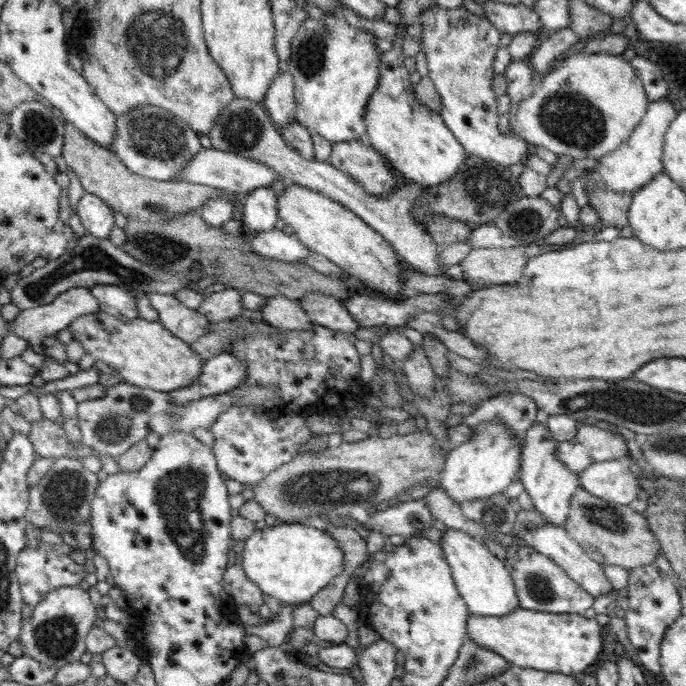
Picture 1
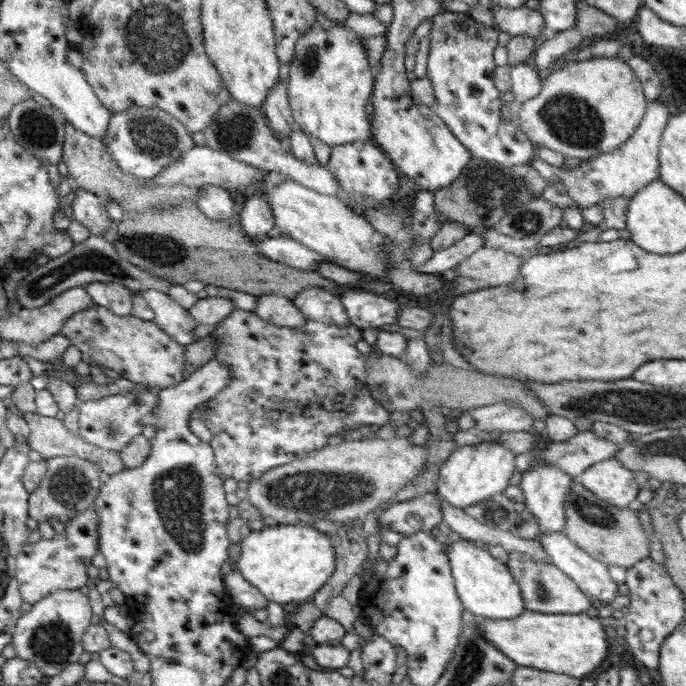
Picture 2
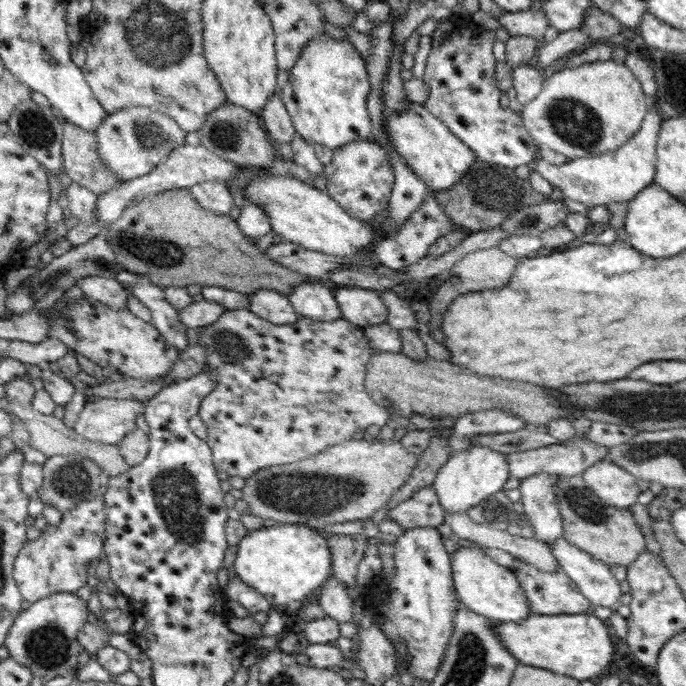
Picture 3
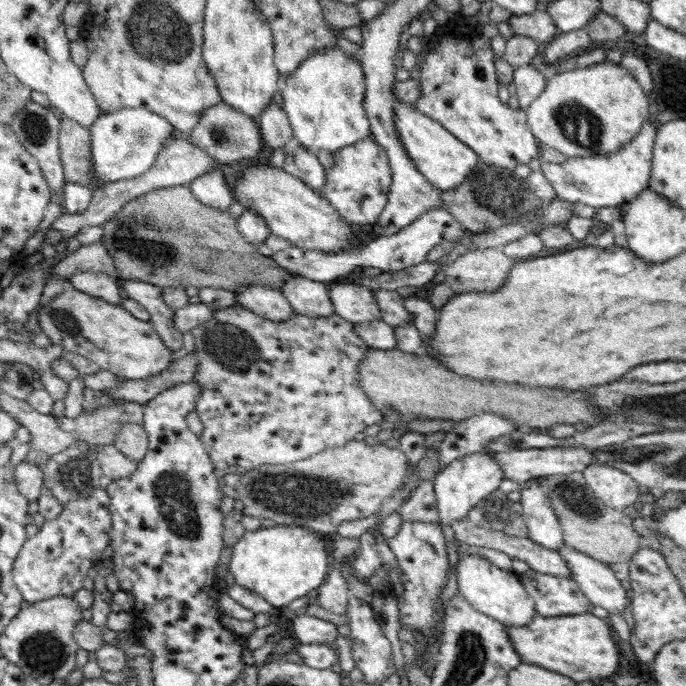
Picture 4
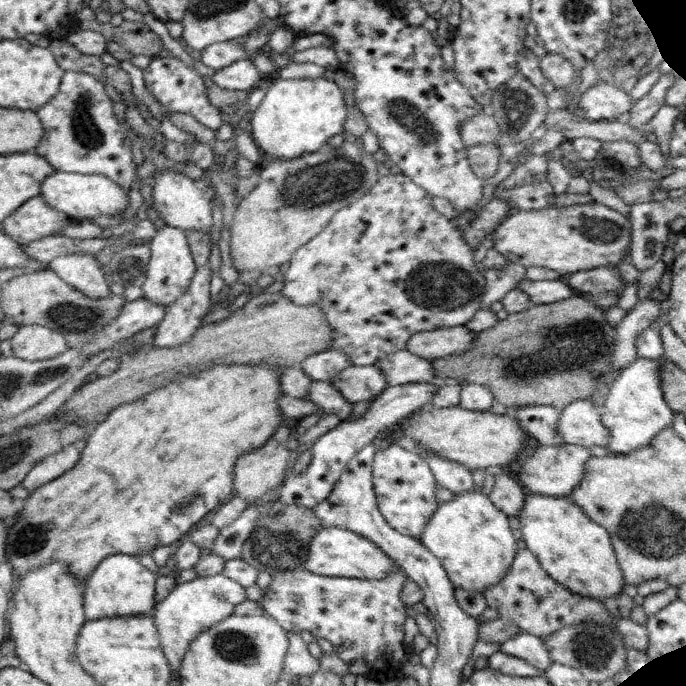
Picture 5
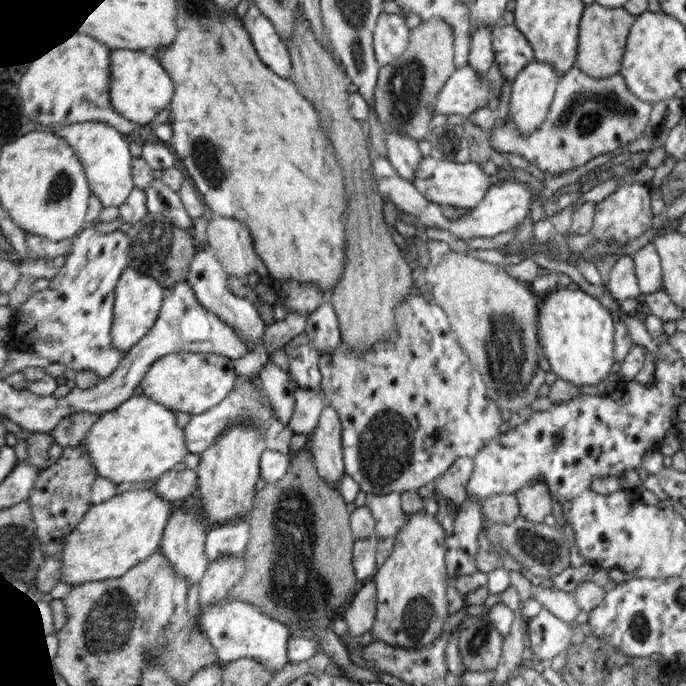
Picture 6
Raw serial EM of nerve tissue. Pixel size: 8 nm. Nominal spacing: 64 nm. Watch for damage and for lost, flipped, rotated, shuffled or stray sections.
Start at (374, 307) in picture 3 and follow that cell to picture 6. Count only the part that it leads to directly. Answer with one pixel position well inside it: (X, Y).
(302, 356)

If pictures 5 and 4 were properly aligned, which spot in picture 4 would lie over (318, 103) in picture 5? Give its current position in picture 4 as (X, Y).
(251, 566)

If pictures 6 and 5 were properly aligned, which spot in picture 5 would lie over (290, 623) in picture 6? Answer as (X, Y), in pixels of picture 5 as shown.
(627, 355)

